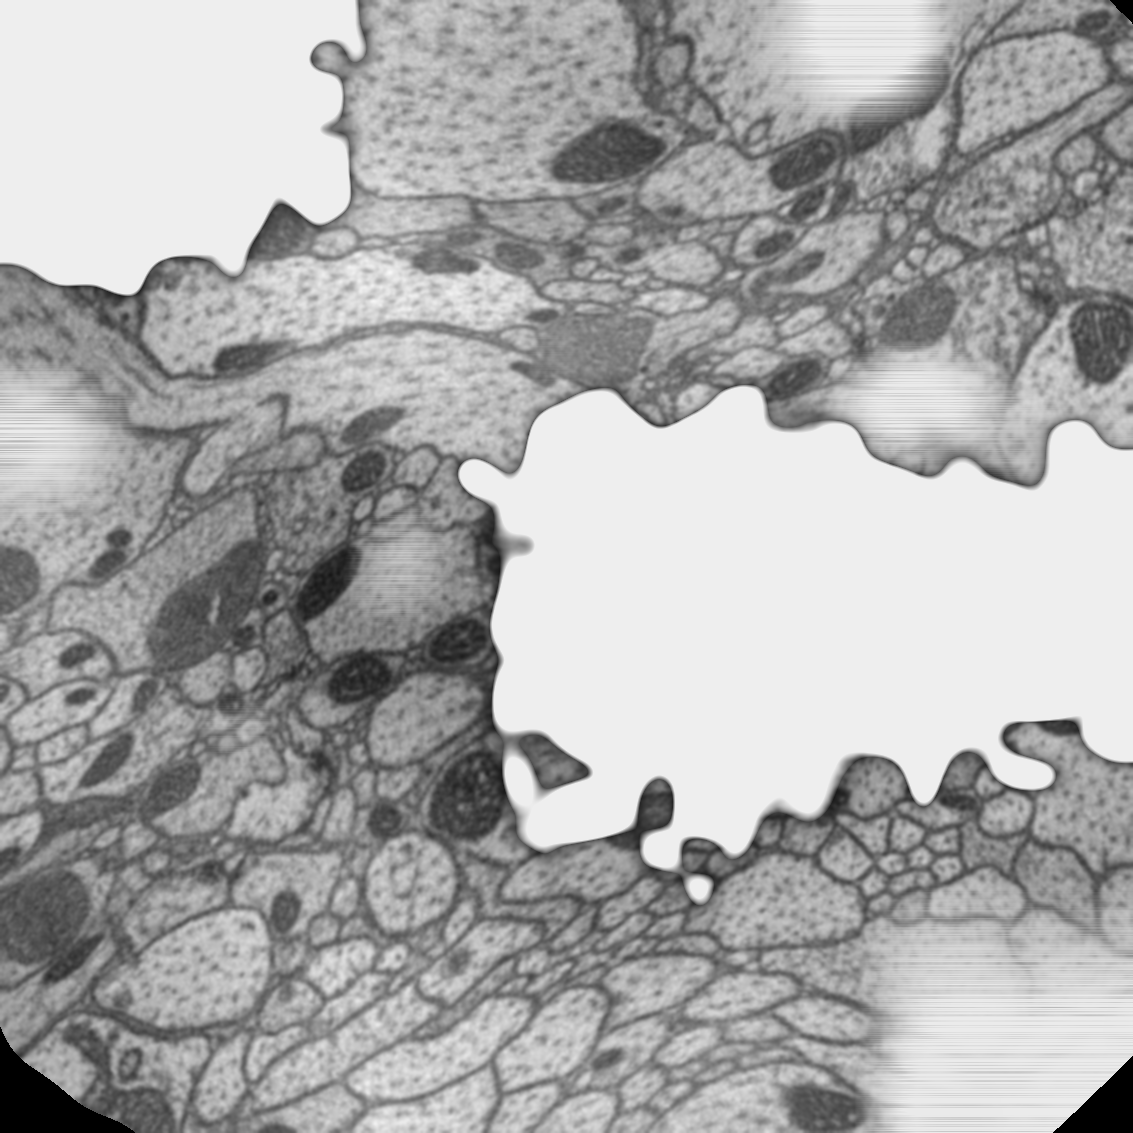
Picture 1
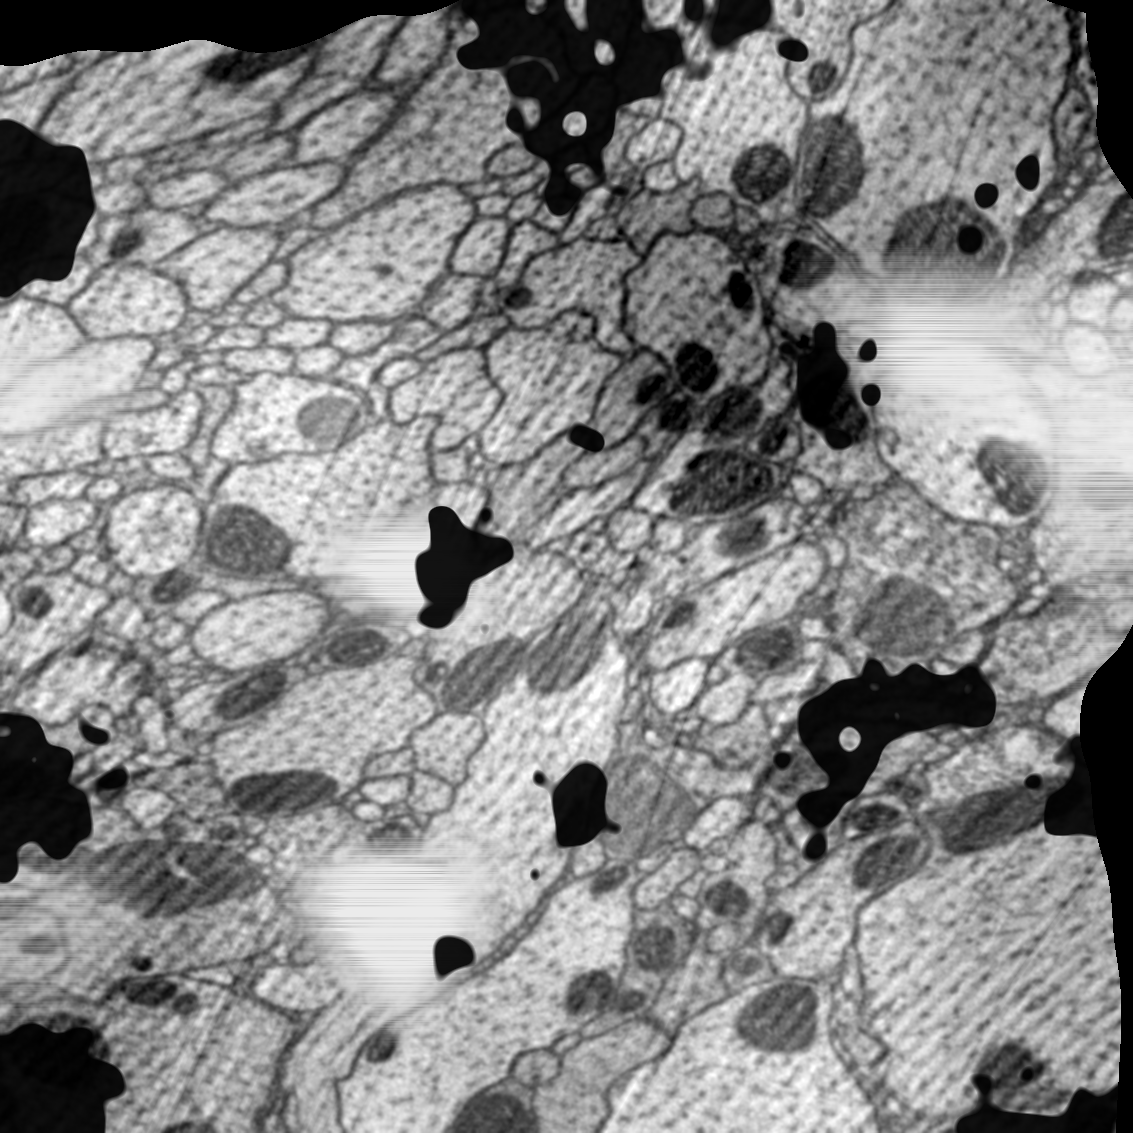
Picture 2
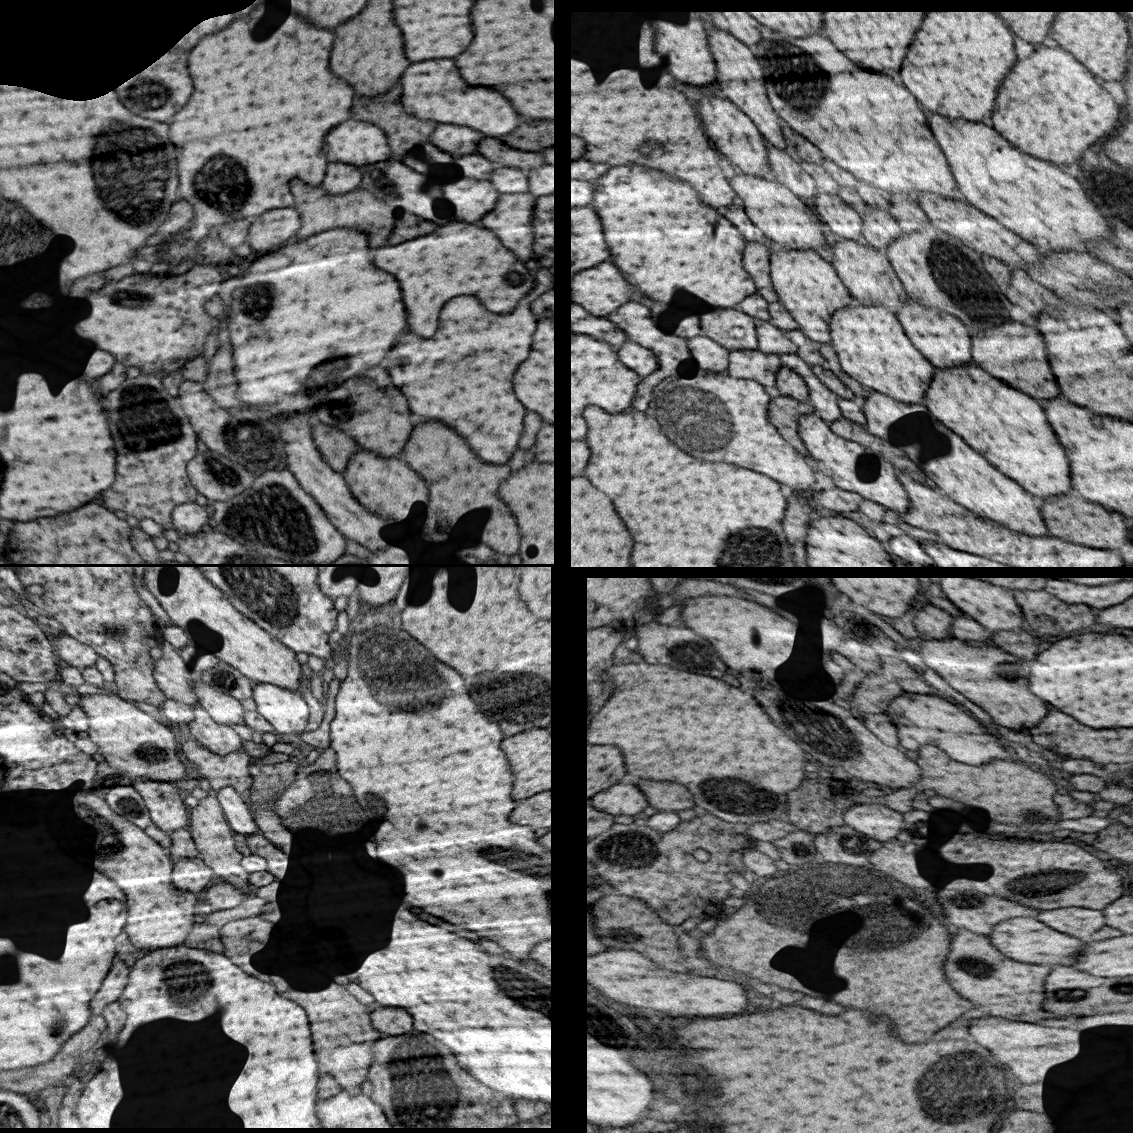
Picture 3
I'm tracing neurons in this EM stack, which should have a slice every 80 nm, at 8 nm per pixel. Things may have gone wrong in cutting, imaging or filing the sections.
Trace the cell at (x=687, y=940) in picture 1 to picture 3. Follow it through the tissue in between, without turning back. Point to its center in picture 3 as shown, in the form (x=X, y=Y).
(x=757, y=259)

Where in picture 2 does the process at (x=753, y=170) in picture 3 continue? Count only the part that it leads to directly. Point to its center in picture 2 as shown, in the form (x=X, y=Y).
(x=331, y=135)

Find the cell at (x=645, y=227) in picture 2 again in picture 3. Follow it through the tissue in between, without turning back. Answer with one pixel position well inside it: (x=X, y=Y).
(x=320, y=210)

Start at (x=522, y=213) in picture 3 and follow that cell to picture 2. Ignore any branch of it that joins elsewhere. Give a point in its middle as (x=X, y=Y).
(x=524, y=243)

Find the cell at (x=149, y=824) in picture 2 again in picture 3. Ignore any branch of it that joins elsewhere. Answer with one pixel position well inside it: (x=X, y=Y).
(x=880, y=823)

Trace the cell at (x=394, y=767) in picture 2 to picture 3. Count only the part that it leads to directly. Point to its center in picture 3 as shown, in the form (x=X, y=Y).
(x=670, y=797)

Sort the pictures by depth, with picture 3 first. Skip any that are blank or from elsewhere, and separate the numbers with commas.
3, 1, 2

